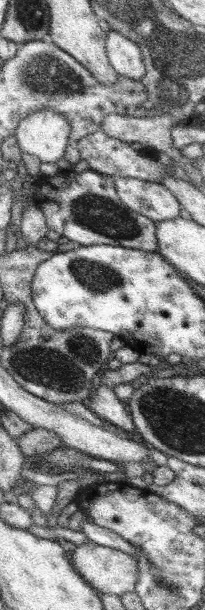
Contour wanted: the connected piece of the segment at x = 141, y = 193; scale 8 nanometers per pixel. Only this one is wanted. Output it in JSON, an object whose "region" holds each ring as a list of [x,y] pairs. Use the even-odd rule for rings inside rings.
{"region":[[[114,177],[114,187],[123,205],[155,224],[179,217],[181,205],[161,183],[137,178]]]}

